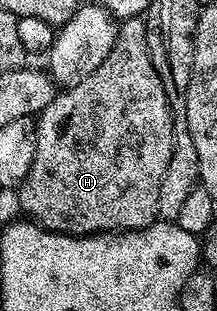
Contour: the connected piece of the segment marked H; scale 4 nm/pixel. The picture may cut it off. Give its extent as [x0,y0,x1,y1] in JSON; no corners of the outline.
[18,18,175,236]

